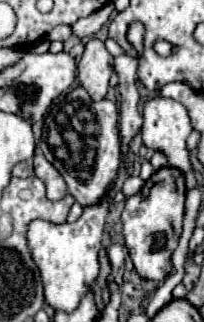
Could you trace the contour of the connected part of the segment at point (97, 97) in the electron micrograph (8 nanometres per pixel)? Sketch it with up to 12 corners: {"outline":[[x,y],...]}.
{"outline":[[88,41],[78,79],[94,101],[106,97],[114,57]]}

